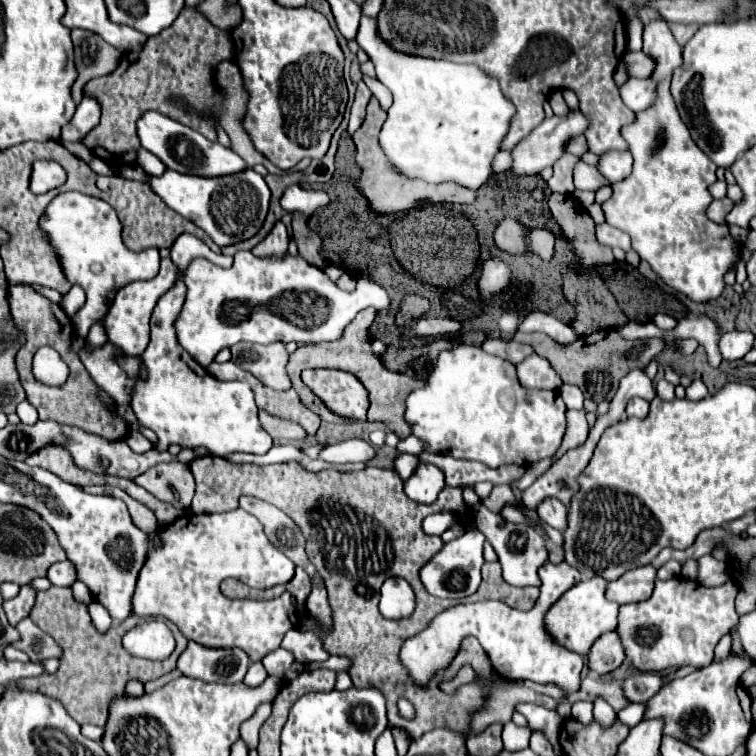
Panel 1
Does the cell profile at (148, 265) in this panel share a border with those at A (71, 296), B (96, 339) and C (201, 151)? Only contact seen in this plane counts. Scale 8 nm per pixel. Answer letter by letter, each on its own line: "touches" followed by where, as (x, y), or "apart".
A: touches (85, 298)
B: touches (92, 327)
C: apart

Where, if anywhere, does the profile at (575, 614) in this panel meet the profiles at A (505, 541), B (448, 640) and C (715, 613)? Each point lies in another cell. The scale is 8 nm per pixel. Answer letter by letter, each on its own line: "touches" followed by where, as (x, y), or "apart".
A: apart
B: touches (547, 632)
C: touches (617, 616)

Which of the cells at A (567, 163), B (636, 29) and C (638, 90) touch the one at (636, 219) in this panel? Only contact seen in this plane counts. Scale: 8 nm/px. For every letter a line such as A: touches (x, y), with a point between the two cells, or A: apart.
A: apart
B: touches (642, 38)
C: touches (652, 97)

